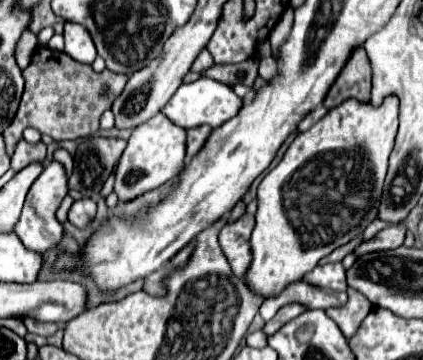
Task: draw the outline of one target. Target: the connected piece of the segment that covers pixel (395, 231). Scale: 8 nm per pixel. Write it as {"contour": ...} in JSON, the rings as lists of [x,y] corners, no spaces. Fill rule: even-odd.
{"contour":[[[399,223],[399,225],[389,225],[385,227],[383,231],[379,231],[373,239],[361,243],[357,249],[355,249],[355,255],[363,255],[363,253],[371,253],[371,251],[383,251],[383,249],[395,249],[395,247],[401,247],[403,241],[405,241],[405,225]]]}

